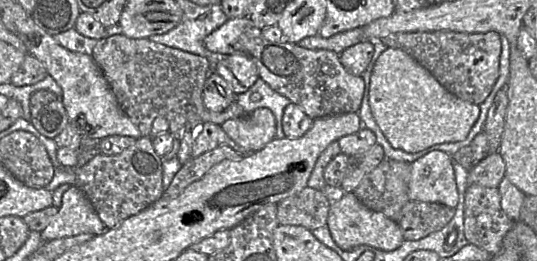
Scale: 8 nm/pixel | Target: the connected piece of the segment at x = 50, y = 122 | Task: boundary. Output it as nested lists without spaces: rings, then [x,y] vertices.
[[[39,90],[30,97],[30,122],[50,139],[59,135],[70,123],[61,98],[48,90]]]

